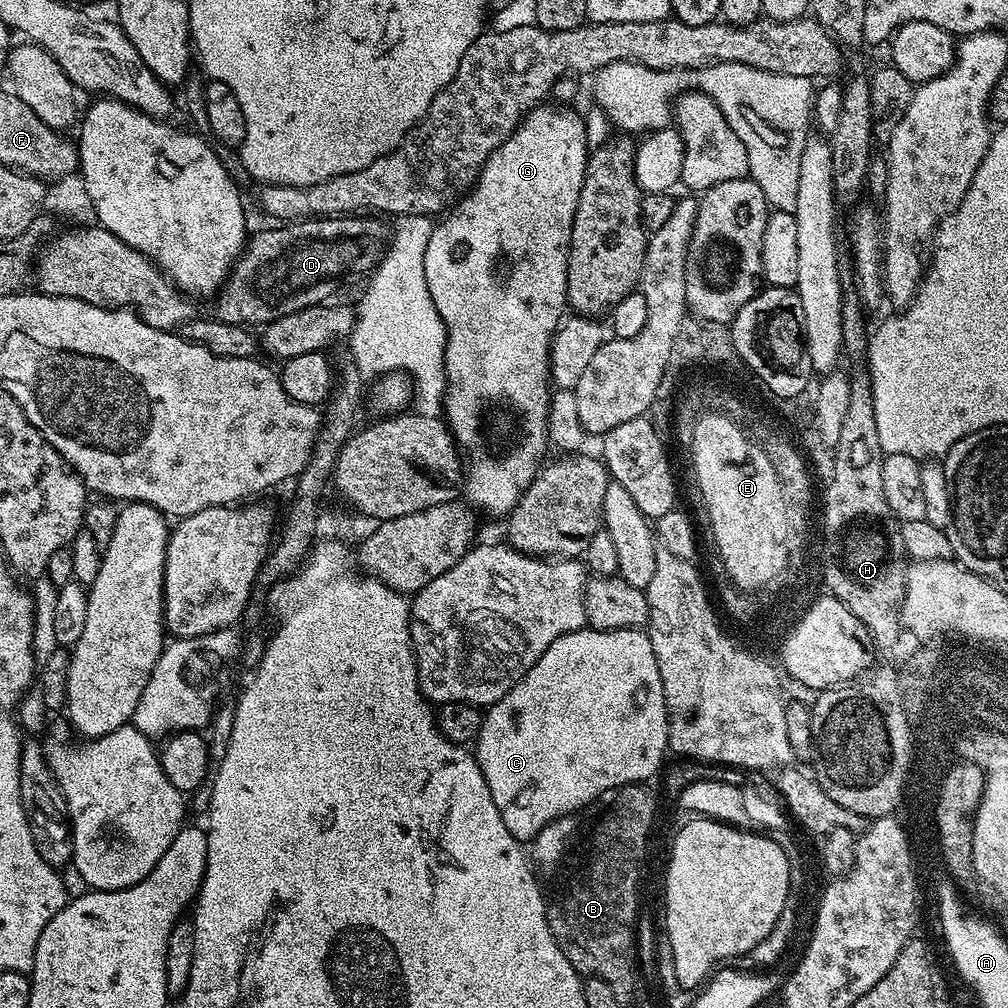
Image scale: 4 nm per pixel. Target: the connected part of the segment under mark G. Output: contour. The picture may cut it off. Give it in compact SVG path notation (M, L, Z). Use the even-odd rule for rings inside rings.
M545 102L537 104L524 115L523 120L516 129L510 134L510 138L506 138L506 142L502 142L502 146L498 146L498 150L494 150L488 156L488 160L482 166L480 176L477 178L476 183L468 189L467 193L456 201L454 207L443 217L444 220L441 224L437 223L433 227L430 234L430 242L426 246L426 286L430 286L430 298L434 298L434 306L438 310L438 314L442 318L442 322L448 331L448 341L446 342L446 350L444 351L444 373L448 379L448 388L444 392L444 406L442 409L443 419L446 421L448 429L452 431L452 436L456 439L456 443L462 453L463 463L466 465L466 471L462 476L462 496L465 501L473 509L481 512L489 512L492 516L507 517L509 512L523 496L523 492L527 490L535 479L537 473L540 472L542 465L545 463L544 451L550 448L550 441L548 438L548 407L552 405L552 398L554 395L553 385L550 383L550 371L548 368L548 355L552 353L552 338L556 335L557 328L562 323L562 317L566 312L566 305L568 303L568 247L572 241L572 223L574 222L574 214L578 210L578 198L582 194L582 182L586 174L586 166L588 165L588 157L590 155L590 145L587 140L587 130L585 128L585 117L576 112L571 112L571 107L561 106L556 102Z

